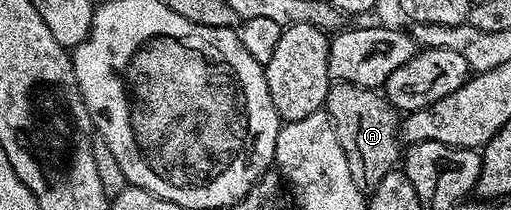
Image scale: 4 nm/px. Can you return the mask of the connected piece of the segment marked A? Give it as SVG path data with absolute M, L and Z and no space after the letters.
M334 82L331 85L328 96L326 97L326 105L324 107L326 115L332 120L332 128L336 132L336 140L340 140L340 148L344 148L344 156L348 156L348 172L352 172L352 181L356 183L356 188L360 188L363 192L369 192L376 188L376 184L380 184L380 180L384 180L384 176L388 176L388 172L395 169L397 160L400 158L400 114L395 110L394 105L386 99L385 93L379 92L377 89L369 86L357 86L356 84L348 84L347 82Z

